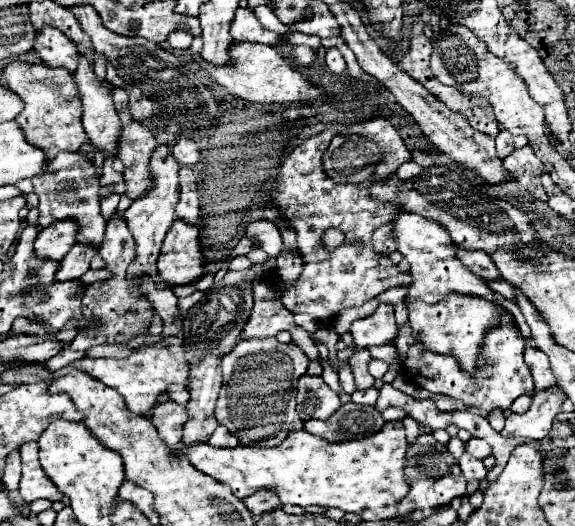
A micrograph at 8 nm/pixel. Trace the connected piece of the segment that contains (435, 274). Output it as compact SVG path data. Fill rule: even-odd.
M398 212L392 220L392 238L398 246L398 252L410 262L412 272L412 300L424 300L424 302L440 302L450 292L460 294L472 294L482 296L490 302L496 302L492 296L492 290L480 280L480 276L474 276L460 260L454 256L454 244L448 236L448 232L436 224L430 222L418 214Z

